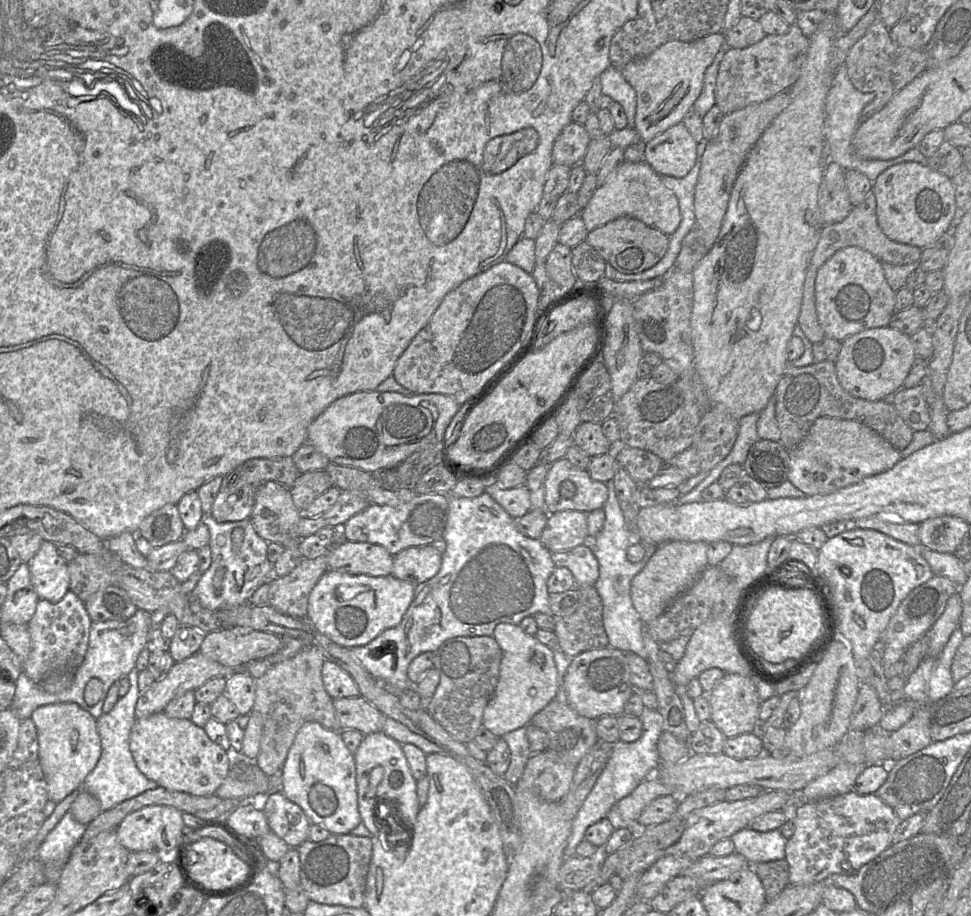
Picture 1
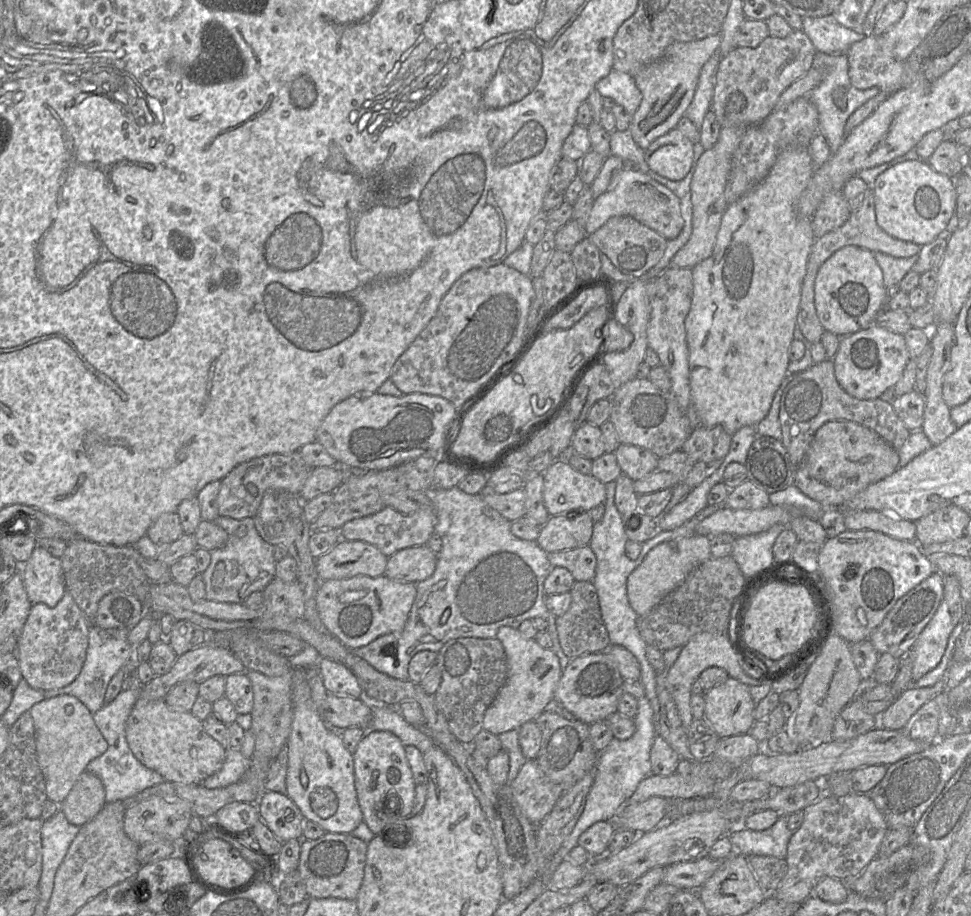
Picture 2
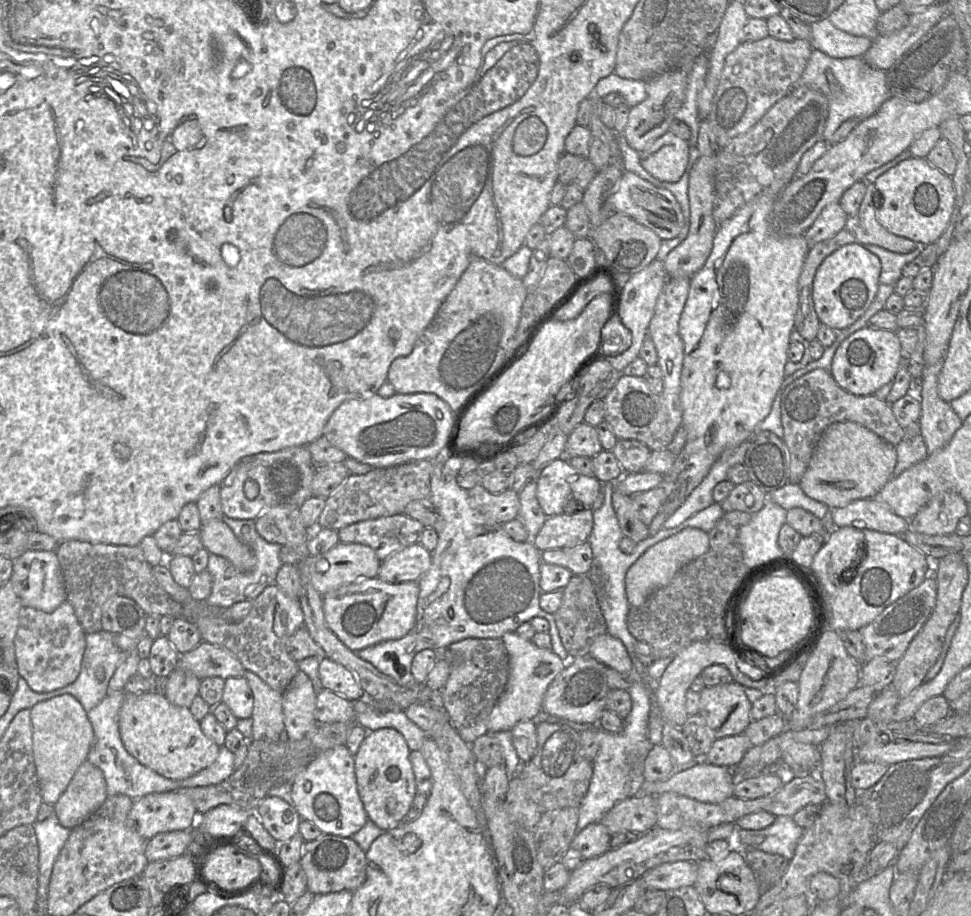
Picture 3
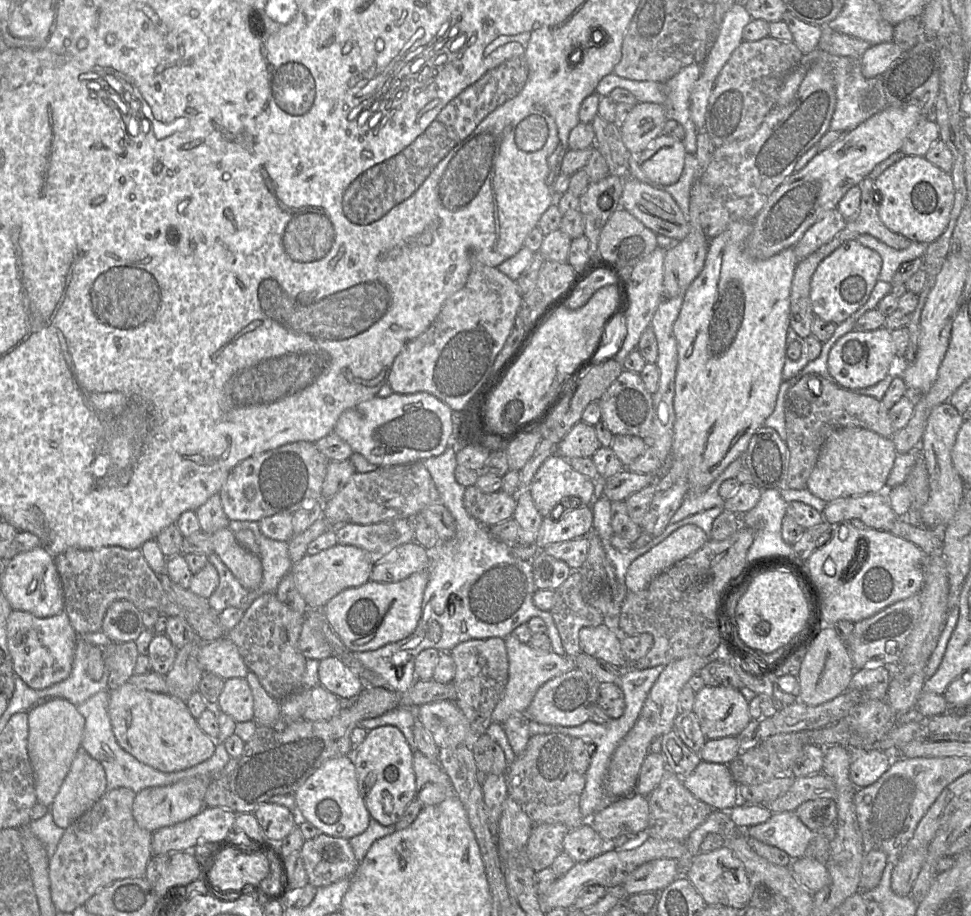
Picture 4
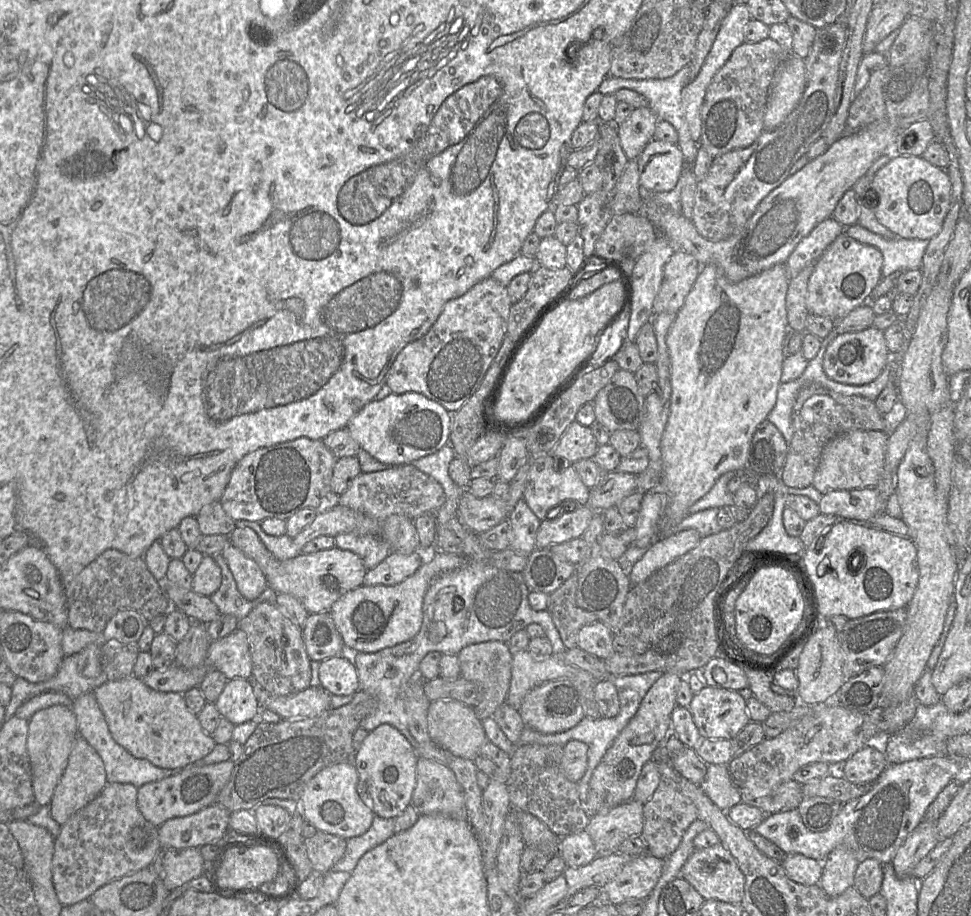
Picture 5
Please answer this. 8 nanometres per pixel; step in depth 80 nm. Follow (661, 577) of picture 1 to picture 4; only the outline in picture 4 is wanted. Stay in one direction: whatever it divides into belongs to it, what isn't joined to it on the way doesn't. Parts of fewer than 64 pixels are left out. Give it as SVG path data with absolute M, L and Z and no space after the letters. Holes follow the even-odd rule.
M694 524L684 525L631 563L626 573L628 592L639 592L676 562L689 556L708 541L706 533Z

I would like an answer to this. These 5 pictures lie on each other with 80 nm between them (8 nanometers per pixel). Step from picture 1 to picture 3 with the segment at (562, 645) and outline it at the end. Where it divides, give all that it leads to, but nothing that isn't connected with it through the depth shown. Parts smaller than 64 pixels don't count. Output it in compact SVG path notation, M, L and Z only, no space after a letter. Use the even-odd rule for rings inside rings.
M573 575L563 589L563 598L554 618L564 648L571 657L588 656L595 638L607 633L595 586L588 575Z

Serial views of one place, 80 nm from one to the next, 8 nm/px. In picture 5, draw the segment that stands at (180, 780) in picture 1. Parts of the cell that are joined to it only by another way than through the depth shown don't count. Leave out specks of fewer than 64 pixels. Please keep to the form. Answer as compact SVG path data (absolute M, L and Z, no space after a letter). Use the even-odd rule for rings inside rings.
M134 675L118 681L106 681L93 694L113 739L134 757L148 760L157 767L183 769L204 758L216 745L212 736L201 727L197 715L187 707L183 694L153 690Z

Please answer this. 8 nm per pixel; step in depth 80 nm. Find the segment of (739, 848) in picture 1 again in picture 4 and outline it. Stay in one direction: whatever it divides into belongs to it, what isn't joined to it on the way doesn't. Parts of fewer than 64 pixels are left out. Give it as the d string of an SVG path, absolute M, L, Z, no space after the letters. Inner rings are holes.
M795 811L773 813L769 820L746 828L746 833L757 840L785 851L791 859L805 856L810 841L817 835L833 840L836 822L818 832L810 830Z

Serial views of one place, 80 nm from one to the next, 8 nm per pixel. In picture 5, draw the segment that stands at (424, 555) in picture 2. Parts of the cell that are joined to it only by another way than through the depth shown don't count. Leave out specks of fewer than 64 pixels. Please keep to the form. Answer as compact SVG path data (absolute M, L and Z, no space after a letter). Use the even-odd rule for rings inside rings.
M416 551L410 554L391 552L382 562L367 570L364 585L396 585L414 574L423 564L424 555Z

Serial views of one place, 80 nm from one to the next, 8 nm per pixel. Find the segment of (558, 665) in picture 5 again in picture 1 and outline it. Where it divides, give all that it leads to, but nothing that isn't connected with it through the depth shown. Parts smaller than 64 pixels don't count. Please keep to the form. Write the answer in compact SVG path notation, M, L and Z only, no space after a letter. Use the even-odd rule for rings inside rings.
M499 623L494 639L503 656L494 694L484 709L482 725L498 738L528 725L532 717L545 708L561 687L554 660L554 650L542 644L535 635L525 633L519 625Z

